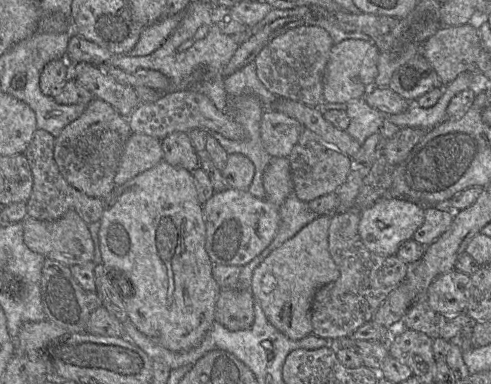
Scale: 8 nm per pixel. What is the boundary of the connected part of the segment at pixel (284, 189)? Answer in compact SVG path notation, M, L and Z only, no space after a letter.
M274 157L263 173L265 198L268 202L280 207L290 193L294 191L287 157Z

